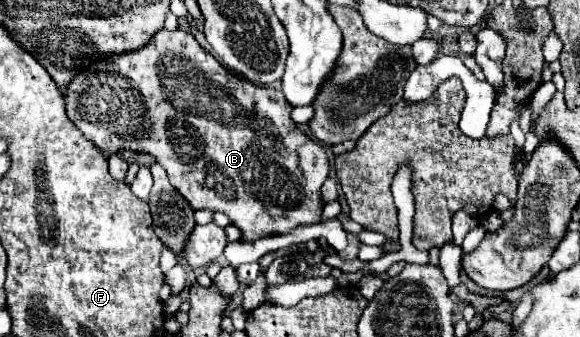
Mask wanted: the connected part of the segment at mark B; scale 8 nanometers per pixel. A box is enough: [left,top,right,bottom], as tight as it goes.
[65,29,329,241]

